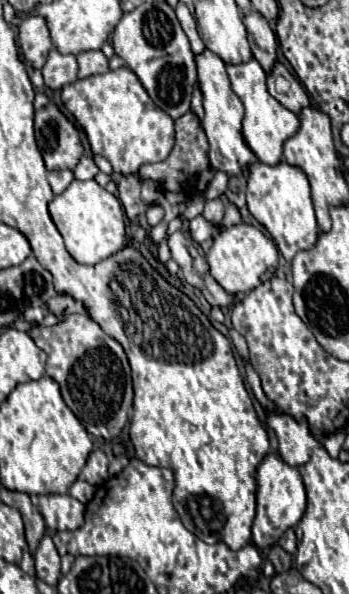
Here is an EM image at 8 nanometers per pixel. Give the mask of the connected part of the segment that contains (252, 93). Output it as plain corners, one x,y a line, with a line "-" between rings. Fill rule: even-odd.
256,60
238,66
226,66
226,70
232,82
232,90
238,94
238,98
244,104
242,134
246,144
252,148
258,160
264,160
264,164
280,164
280,160
284,158
284,140
288,140
288,136
292,136
292,132
300,128
298,116
286,110
276,98
270,96
266,88
266,74

